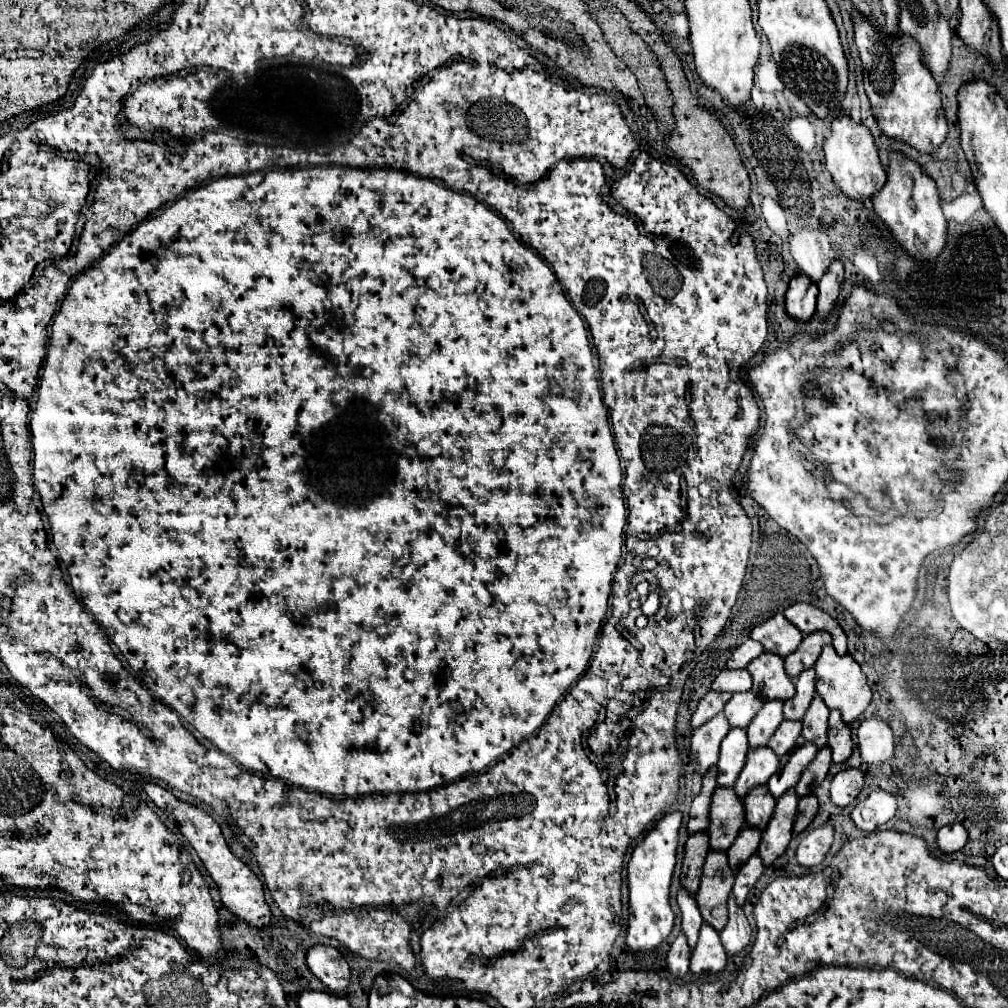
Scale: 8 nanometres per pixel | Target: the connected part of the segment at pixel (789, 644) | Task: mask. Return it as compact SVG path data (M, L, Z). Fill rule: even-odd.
M773 615L765 623L753 627L751 639L759 641L765 651L771 651L779 657L787 657L801 643L803 633L785 619L785 615Z

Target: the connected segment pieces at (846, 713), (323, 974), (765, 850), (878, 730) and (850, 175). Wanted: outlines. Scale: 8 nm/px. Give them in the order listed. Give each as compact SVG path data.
M825 645L823 653L819 655L819 659L815 663L815 671L817 671L817 687L815 687L817 693L823 697L823 701L829 709L841 711L845 723L855 721L871 703L871 689L867 685L865 673L861 671L859 663L849 653L837 655L833 645Z
M313 945L307 949L307 965L311 973L321 979L331 991L345 989L349 985L349 965L339 949L331 945Z
M789 789L787 793L783 793L777 799L777 807L775 813L771 817L771 821L767 823L765 831L763 831L763 839L761 845L757 849L759 857L763 859L765 865L771 865L779 855L785 853L791 835L793 835L793 821L797 815L797 793L795 789Z
M865 717L857 729L859 751L865 763L885 763L893 757L893 731L881 717Z
M841 113L839 117L833 119L831 135L823 143L823 151L825 151L827 171L831 173L837 187L849 199L857 199L857 201L871 199L873 193L877 193L885 185L885 181L887 181L885 169L879 161L879 155L875 149L875 139L873 139L871 131L863 123L855 123L849 115Z

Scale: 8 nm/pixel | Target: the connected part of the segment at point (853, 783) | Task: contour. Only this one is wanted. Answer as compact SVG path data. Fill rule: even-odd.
M847 767L835 773L831 781L831 801L839 807L851 805L857 799L859 791L863 789L863 779L865 779L865 773L855 767Z

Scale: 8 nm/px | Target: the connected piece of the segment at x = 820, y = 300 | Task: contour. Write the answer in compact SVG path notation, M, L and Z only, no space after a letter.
M835 259L831 267L825 271L825 275L819 279L819 297L817 297L817 313L821 319L827 319L831 309L835 307L835 301L839 297L839 287L843 281L843 263Z

